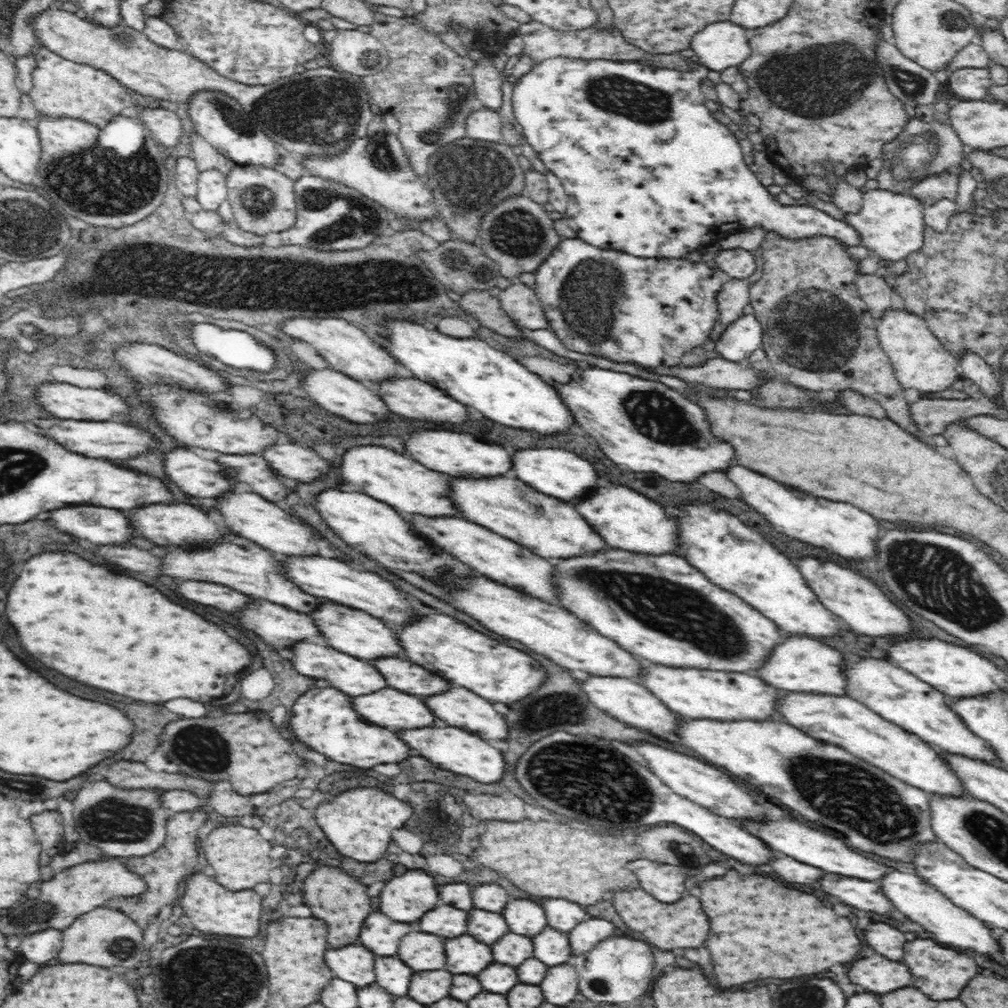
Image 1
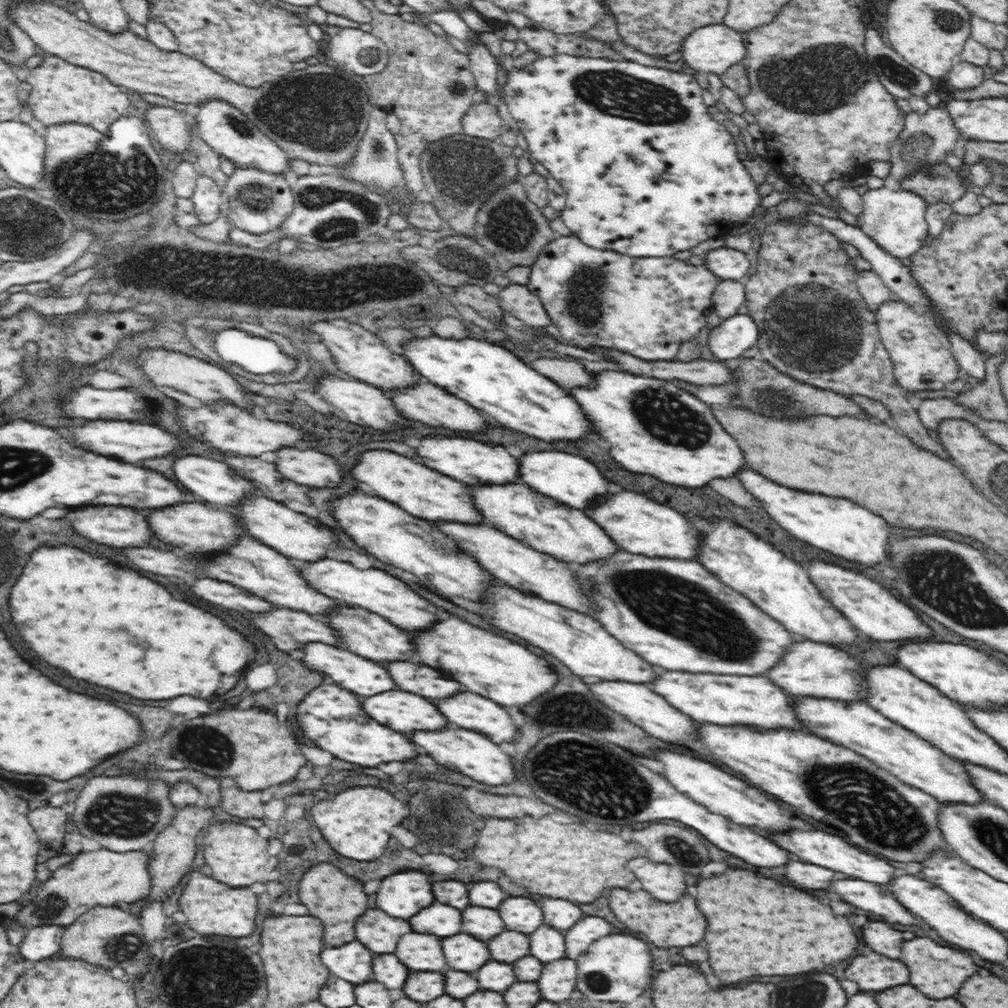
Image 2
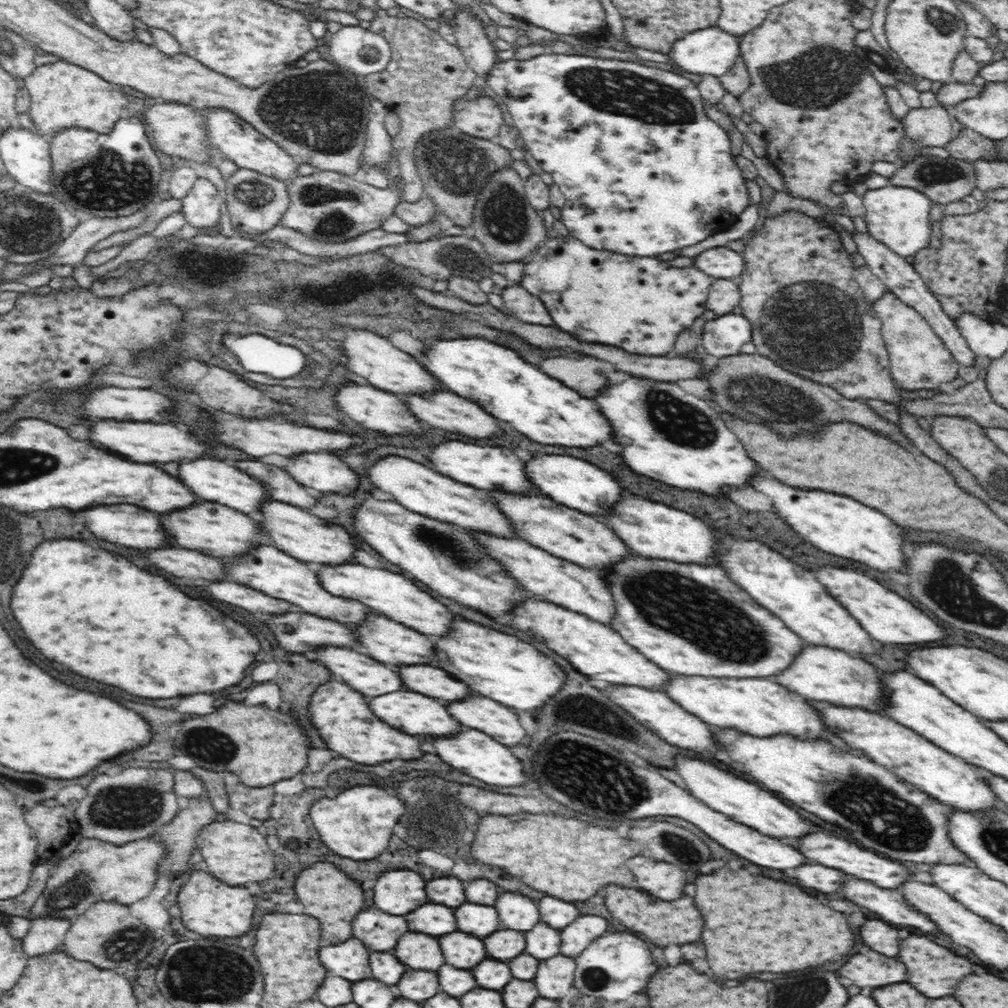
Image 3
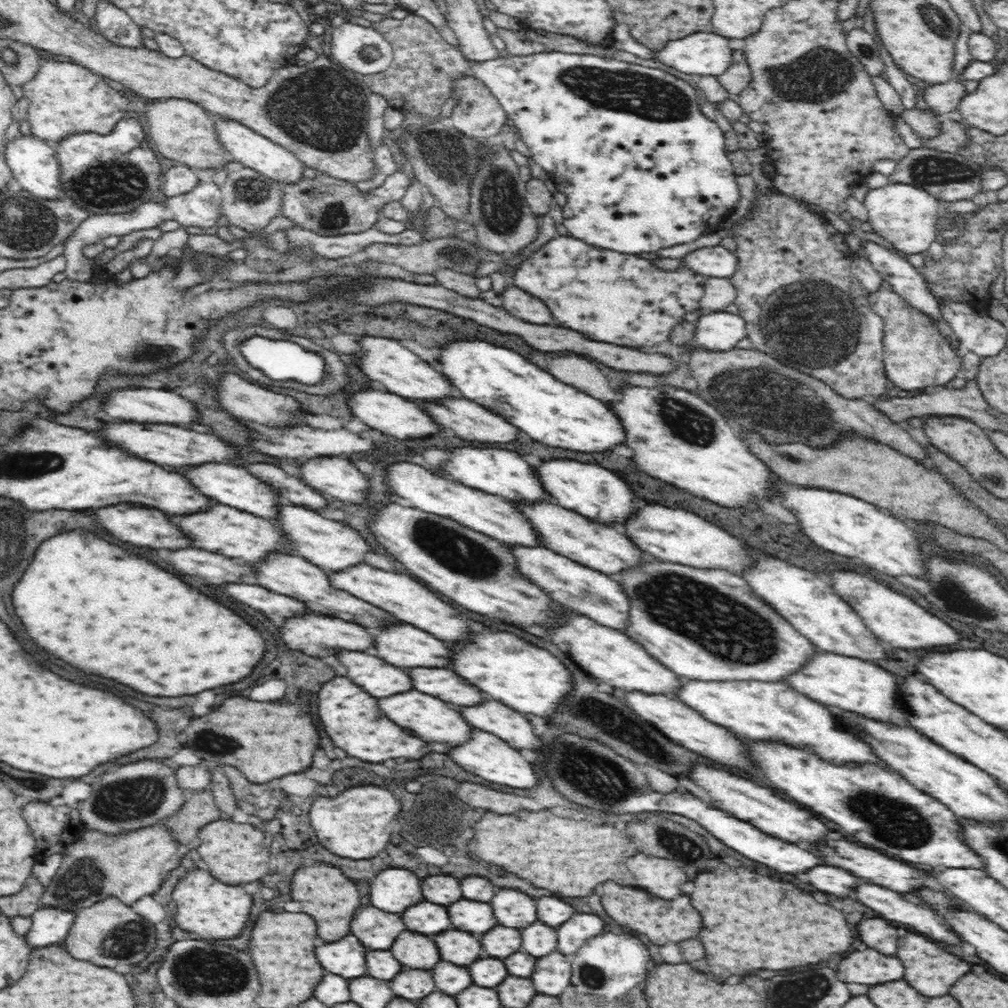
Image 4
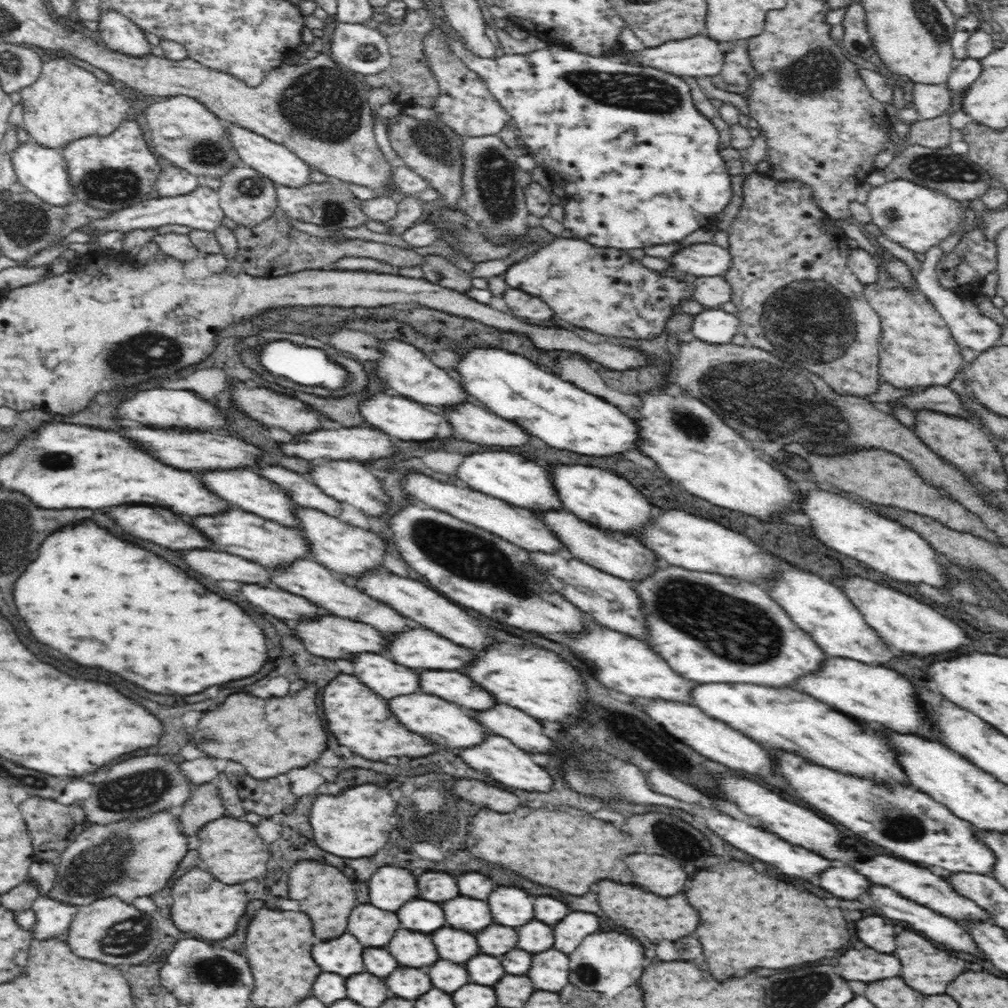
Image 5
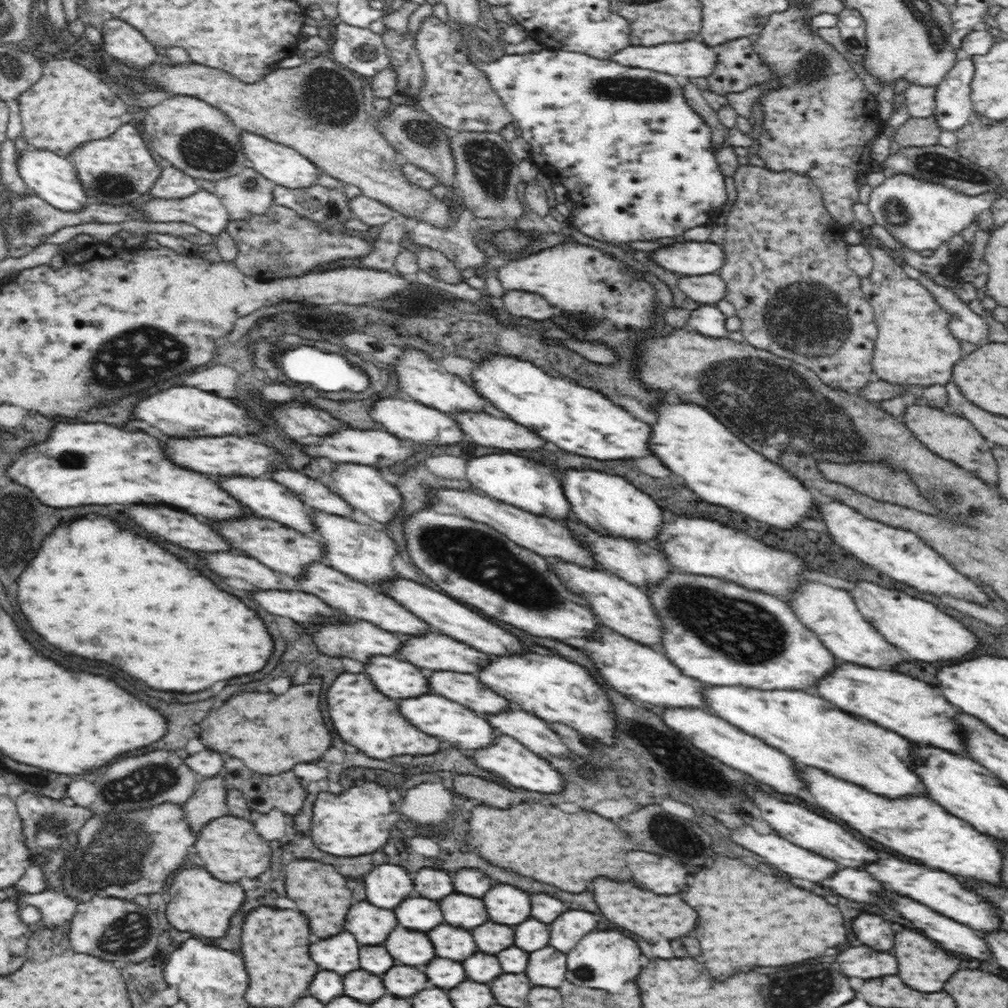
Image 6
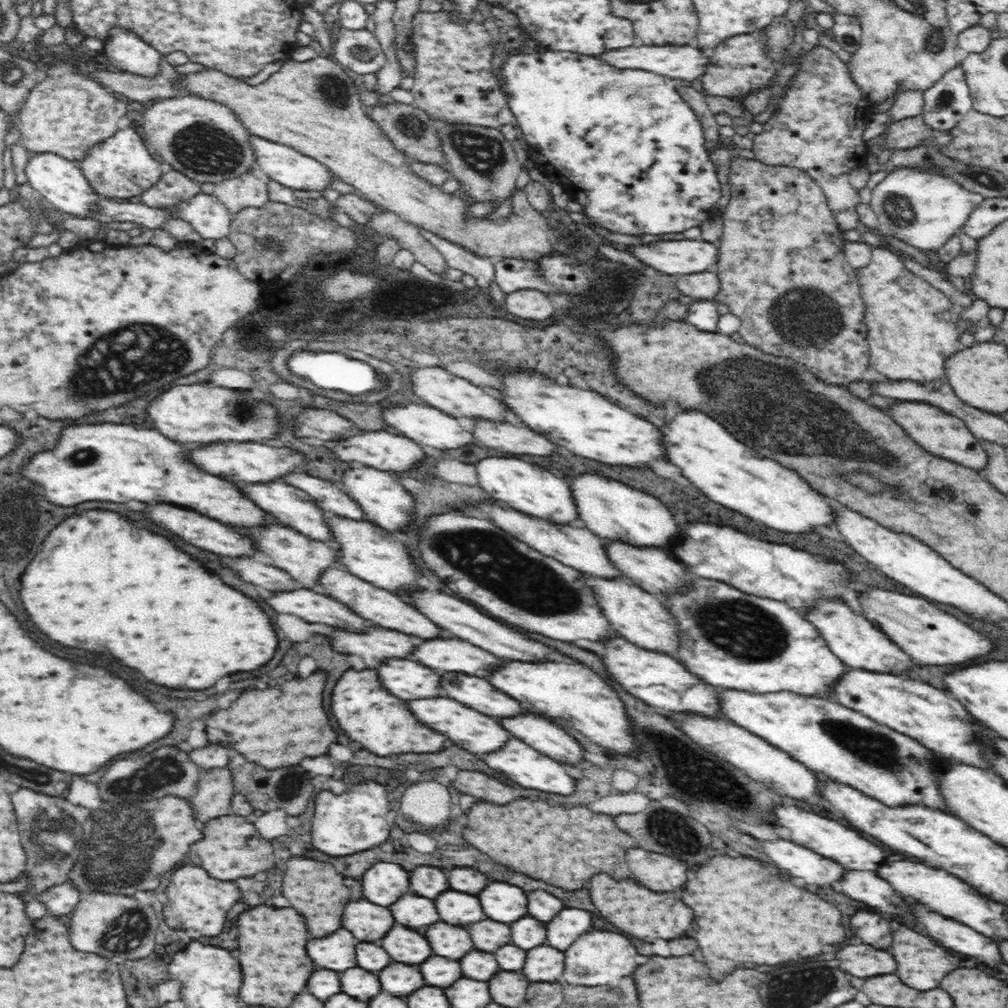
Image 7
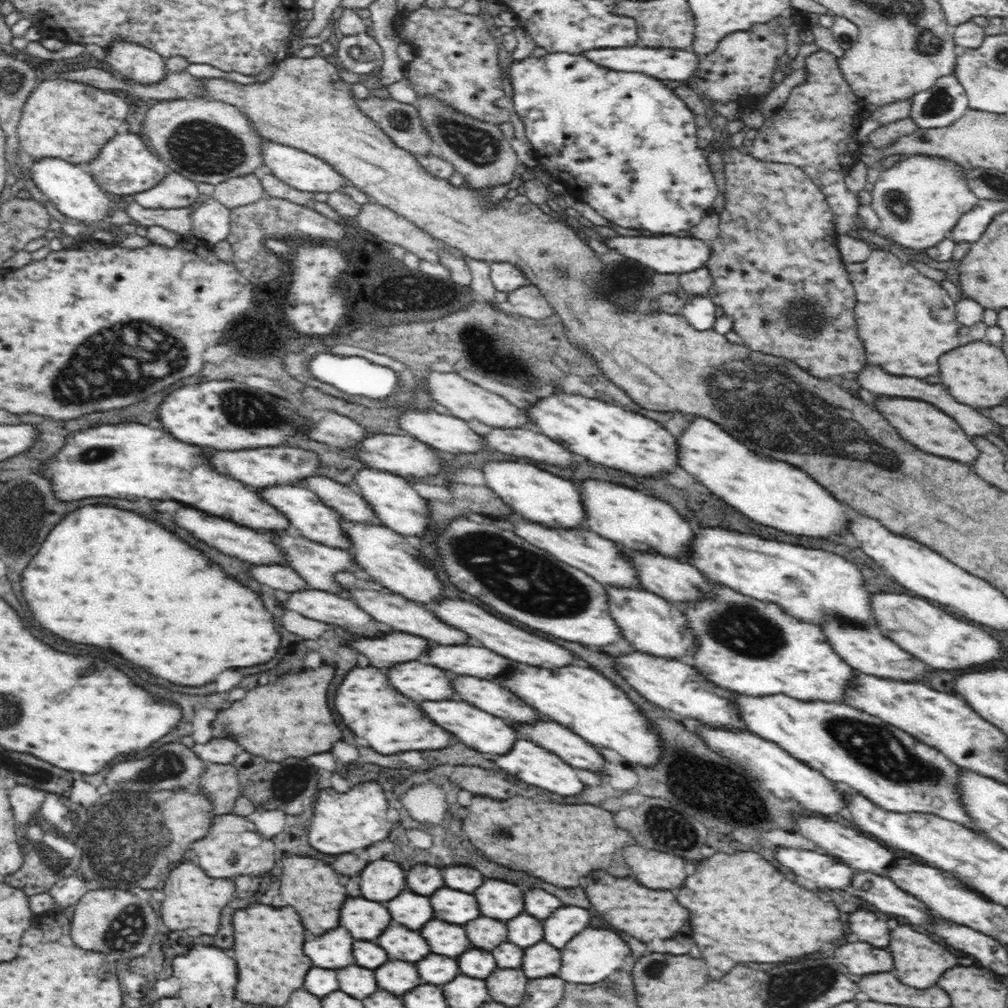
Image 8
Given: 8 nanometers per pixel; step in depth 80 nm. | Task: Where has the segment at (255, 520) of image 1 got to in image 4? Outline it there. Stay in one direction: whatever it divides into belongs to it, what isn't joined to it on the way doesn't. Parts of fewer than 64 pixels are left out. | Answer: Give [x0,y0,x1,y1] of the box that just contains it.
[280,504,376,573]

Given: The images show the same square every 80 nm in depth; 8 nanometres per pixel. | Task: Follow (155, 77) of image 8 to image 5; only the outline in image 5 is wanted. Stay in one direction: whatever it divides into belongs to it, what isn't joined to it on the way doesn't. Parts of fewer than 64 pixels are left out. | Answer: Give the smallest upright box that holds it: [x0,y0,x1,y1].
[98,12,153,58]

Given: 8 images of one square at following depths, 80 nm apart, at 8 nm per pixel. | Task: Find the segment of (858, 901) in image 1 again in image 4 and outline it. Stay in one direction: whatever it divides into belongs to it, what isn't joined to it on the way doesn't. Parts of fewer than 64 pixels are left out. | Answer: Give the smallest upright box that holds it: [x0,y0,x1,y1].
[856,884,960,946]

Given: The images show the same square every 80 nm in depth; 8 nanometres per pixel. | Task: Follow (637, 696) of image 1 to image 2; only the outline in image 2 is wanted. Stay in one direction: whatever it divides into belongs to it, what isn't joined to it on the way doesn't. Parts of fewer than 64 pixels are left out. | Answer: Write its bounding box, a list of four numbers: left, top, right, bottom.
[588,681,698,744]

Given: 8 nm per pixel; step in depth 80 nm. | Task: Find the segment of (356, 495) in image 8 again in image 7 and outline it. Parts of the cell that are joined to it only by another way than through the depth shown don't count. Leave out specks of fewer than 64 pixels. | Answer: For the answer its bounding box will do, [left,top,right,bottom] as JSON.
[284,472,365,521]

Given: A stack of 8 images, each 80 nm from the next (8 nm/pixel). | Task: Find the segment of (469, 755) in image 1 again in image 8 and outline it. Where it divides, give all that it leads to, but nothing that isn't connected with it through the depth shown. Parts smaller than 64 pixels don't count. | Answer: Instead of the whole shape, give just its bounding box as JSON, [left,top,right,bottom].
[495,740,582,796]

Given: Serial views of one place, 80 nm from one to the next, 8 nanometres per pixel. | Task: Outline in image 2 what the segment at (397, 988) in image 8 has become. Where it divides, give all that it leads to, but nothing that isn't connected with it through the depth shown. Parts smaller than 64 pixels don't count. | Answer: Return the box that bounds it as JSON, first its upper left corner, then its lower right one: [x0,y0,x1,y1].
[404,972,444,1002]

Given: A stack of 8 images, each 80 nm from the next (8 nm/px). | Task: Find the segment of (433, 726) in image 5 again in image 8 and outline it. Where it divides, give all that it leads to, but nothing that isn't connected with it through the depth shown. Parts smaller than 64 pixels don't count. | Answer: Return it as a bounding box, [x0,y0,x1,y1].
[420,700,516,754]

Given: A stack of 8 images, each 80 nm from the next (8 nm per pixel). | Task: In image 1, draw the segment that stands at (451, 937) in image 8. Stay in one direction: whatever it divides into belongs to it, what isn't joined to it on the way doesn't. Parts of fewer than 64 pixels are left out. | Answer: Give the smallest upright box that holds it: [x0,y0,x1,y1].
[446,934,492,974]

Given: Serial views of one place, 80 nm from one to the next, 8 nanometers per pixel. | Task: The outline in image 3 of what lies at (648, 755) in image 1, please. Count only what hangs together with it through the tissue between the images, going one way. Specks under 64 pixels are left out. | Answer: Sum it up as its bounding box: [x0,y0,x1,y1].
[676,758,812,838]

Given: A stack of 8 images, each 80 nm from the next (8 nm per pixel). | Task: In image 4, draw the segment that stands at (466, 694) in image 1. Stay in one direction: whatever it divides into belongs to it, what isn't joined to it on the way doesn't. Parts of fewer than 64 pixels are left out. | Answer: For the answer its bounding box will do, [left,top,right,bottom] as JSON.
[462,702,542,750]

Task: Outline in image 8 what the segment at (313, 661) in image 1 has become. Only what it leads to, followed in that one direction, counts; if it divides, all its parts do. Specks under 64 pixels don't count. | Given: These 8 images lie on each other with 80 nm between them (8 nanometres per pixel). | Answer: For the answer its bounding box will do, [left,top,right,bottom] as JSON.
[388,662,454,700]

